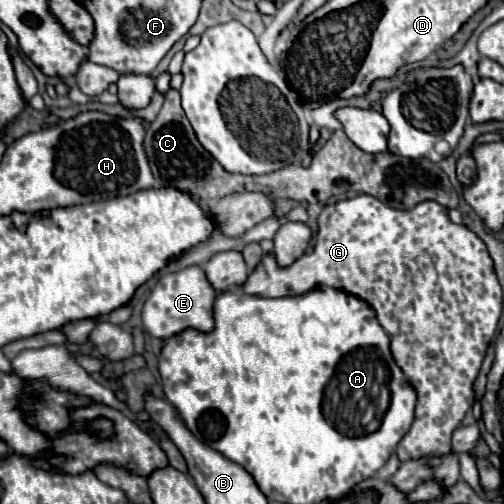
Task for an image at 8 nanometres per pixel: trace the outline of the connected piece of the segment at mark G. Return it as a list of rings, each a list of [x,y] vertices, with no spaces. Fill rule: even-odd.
[[[357,195],[353,199],[327,205],[317,223],[319,231],[311,255],[303,255],[285,269],[275,263],[273,255],[265,255],[241,289],[261,297],[289,297],[309,293],[317,287],[327,287],[365,301],[375,311],[379,325],[391,339],[393,361],[417,393],[415,421],[395,451],[399,461],[449,455],[451,435],[457,427],[461,427],[465,413],[475,403],[473,381],[503,315],[503,293],[487,247],[465,225],[451,223],[447,209],[433,201],[419,203],[417,207],[405,211],[393,209],[371,195]]]

